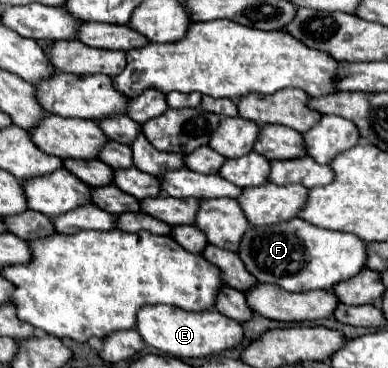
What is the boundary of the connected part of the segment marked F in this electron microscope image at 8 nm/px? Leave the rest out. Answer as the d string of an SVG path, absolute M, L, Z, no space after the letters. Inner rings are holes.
M294 217L292 221L280 221L276 225L250 227L242 235L236 255L258 283L276 283L286 291L310 291L330 289L364 269L366 245L350 233L314 227Z

